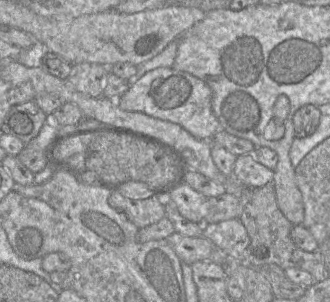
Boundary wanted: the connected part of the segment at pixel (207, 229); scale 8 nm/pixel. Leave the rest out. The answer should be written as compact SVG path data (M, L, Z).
M239 218L203 223L202 235L226 252L230 260L248 264L250 238Z

